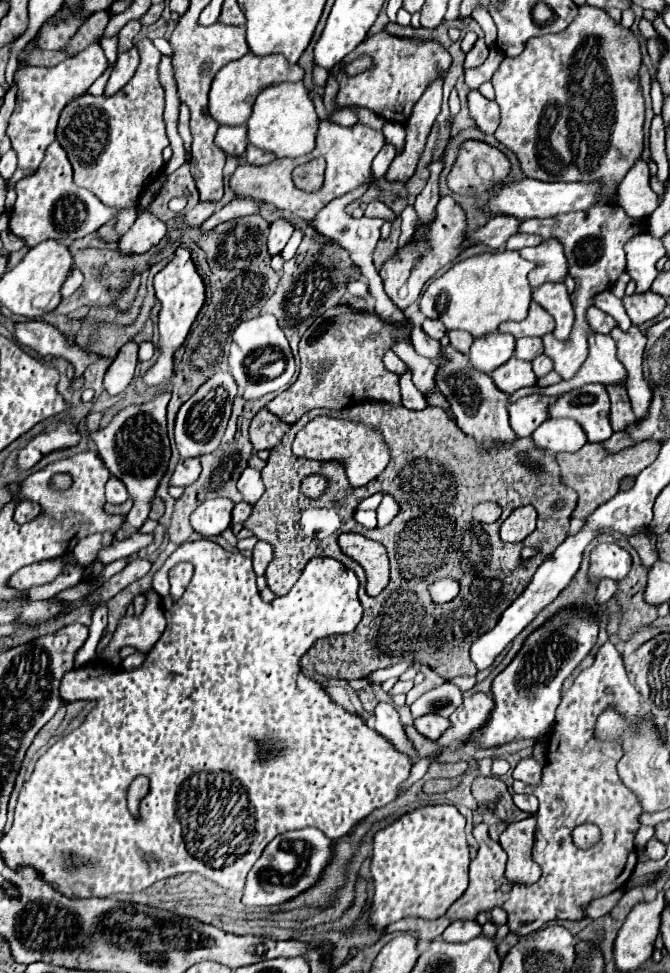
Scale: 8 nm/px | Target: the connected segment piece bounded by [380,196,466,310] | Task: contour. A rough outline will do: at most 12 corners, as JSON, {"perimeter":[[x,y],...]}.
{"perimeter":[[440,196],[436,216],[380,268],[400,310],[464,252],[464,208]]}

